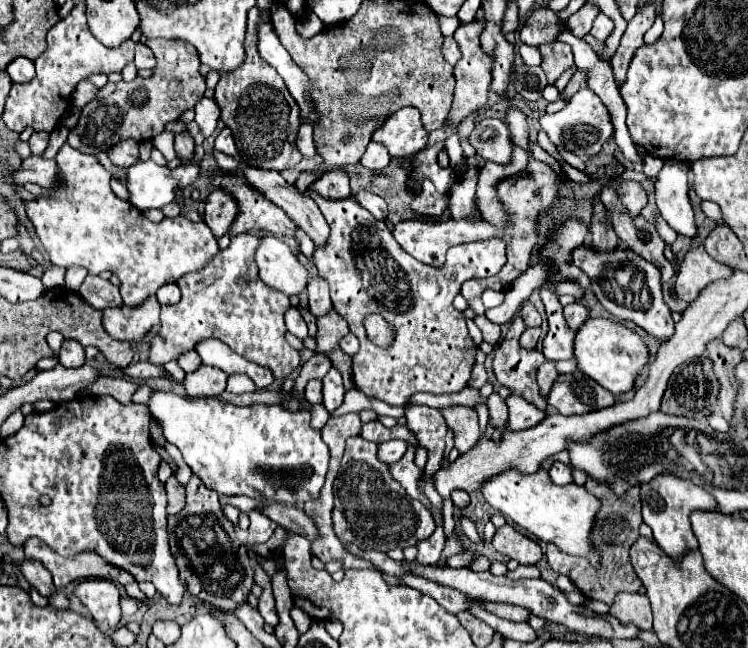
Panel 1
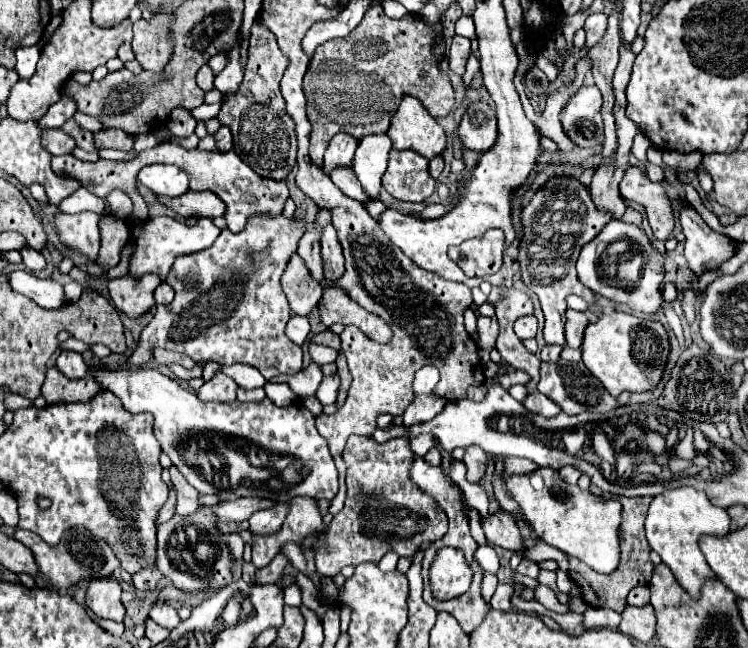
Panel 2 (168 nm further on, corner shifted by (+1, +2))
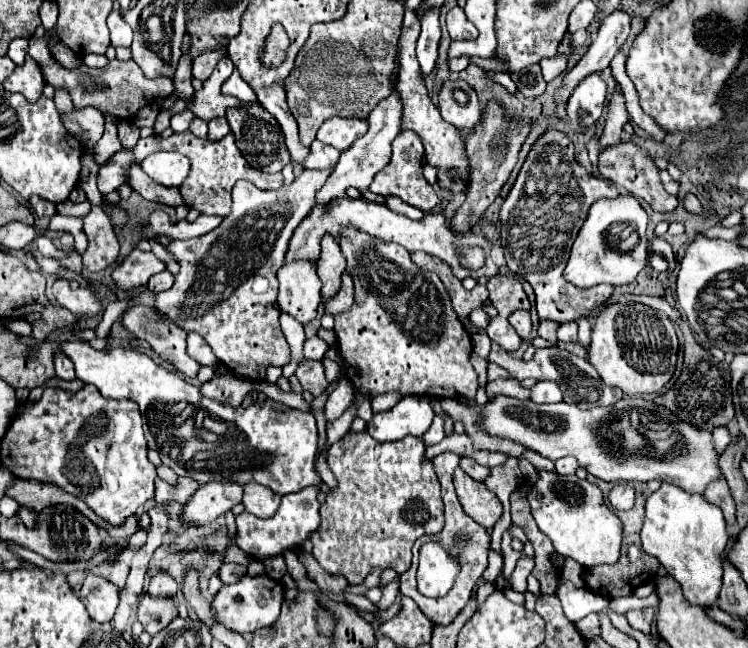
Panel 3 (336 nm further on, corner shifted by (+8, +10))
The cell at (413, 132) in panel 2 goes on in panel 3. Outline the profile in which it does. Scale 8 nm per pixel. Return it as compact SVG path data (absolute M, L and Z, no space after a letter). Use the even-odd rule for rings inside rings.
M406 10L404 16L404 26L402 26L402 36L398 42L398 52L400 52L400 78L398 78L398 92L404 102L404 114L402 114L402 128L414 130L426 148L426 162L438 170L438 186L460 194L468 190L468 154L466 146L460 138L460 130L452 128L446 120L442 120L438 108L432 104L424 78L420 76L420 66L416 60L414 44L420 34L420 22L416 22L416 14L412 10Z

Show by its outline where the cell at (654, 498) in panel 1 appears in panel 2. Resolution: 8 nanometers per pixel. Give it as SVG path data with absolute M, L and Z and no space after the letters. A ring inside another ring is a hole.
M671 488L659 496L655 496L649 504L647 510L647 520L645 520L645 532L647 532L647 542L651 550L655 550L661 560L671 568L679 584L687 588L691 596L699 596L699 588L703 586L703 580L715 576L705 562L705 556L699 550L699 536L703 534L713 534L713 536L723 536L731 530L731 518L723 508L711 506L707 500L707 494L695 488Z

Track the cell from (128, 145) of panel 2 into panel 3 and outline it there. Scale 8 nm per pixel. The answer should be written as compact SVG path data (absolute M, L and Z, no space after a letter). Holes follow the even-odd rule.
M92 106L72 110L70 114L62 114L60 120L72 136L82 140L86 148L92 148L104 134L104 116Z

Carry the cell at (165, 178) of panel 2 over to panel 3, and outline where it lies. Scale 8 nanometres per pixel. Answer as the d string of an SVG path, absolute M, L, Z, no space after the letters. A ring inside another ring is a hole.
M156 152L142 162L142 170L158 184L178 188L190 172L190 160L178 152Z

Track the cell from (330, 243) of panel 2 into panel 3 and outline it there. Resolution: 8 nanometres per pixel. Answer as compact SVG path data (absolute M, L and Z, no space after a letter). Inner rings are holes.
M332 236L322 238L322 254L318 260L318 278L322 280L322 298L330 300L342 286L342 272L346 268L346 260L340 252L340 246Z

